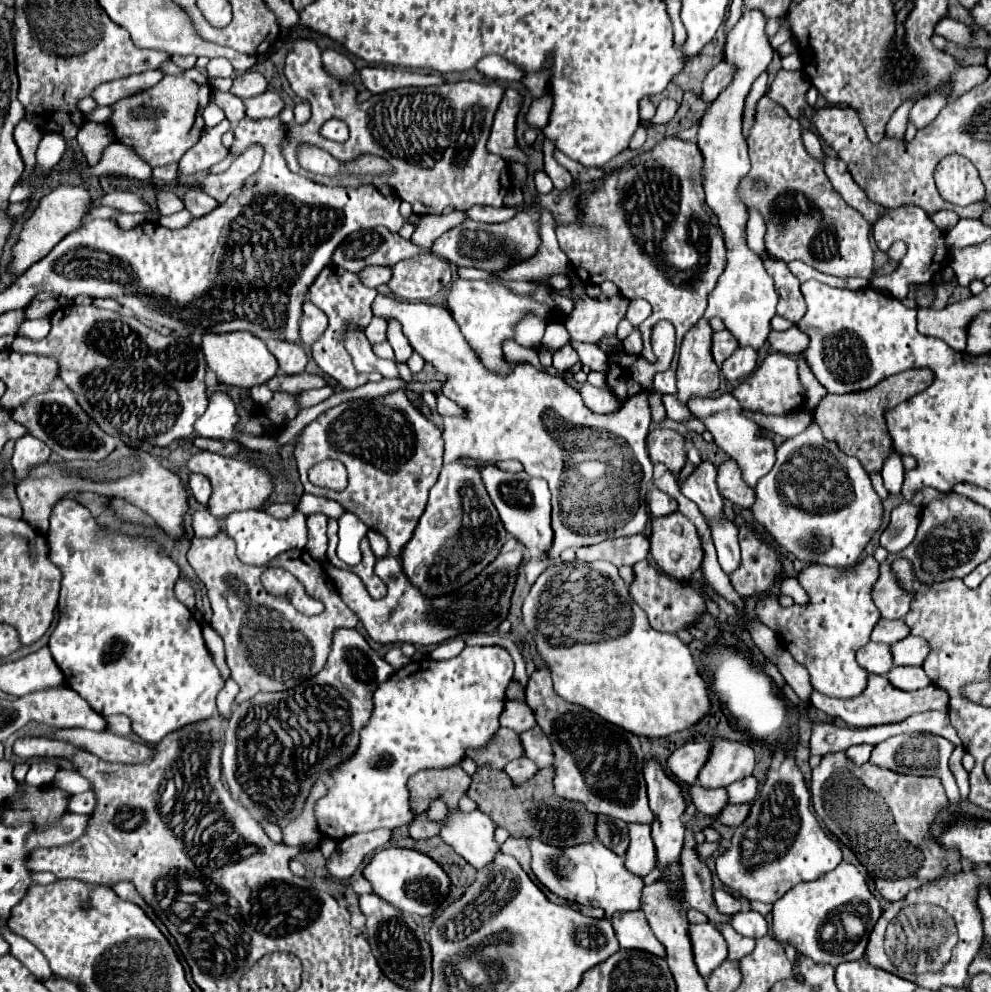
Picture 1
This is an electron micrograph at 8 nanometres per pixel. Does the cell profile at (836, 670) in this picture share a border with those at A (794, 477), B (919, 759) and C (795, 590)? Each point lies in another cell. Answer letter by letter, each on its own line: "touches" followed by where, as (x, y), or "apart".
A: touches (833, 567)
B: apart
C: touches (804, 591)

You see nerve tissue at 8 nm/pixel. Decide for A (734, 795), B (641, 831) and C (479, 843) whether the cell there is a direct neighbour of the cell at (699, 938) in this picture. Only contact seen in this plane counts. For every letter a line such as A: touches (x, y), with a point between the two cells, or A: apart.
A: apart
B: apart
C: apart

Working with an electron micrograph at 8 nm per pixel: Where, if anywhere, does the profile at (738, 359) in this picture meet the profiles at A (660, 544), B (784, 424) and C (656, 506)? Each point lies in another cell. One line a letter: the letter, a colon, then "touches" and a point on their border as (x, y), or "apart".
A: apart
B: apart
C: apart

